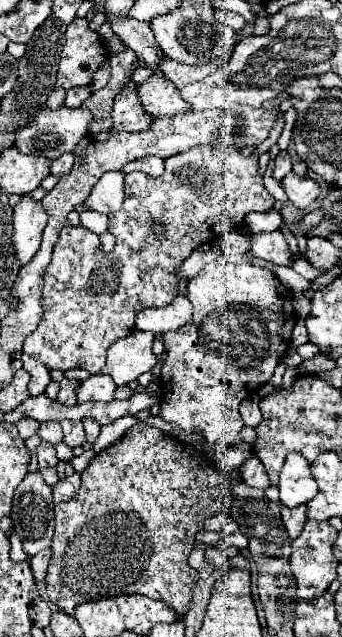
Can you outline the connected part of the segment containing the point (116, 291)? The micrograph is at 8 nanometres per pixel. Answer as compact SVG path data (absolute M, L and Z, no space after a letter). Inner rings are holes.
M194 147L186 153L180 153L180 155L172 155L172 159L166 159L166 171L162 177L158 179L148 179L148 175L144 173L128 173L126 175L126 199L124 199L124 205L120 211L108 215L108 225L112 225L112 235L116 237L116 247L112 253L108 255L102 255L100 259L94 259L94 251L98 247L98 237L88 231L86 227L62 227L60 231L60 237L58 237L58 243L54 245L54 253L52 253L52 261L46 269L46 275L44 275L44 291L42 291L42 307L44 307L44 315L42 315L42 321L38 323L36 331L30 333L24 341L24 353L32 355L36 361L42 361L46 369L60 369L60 371L68 371L68 369L86 369L88 373L100 373L100 369L104 367L104 361L106 361L106 349L110 343L114 343L116 339L128 335L132 329L134 329L134 317L140 309L144 307L164 307L168 303L172 303L172 299L178 295L178 267L184 263L184 259L196 249L200 247L200 243L208 241L208 235L212 235L212 229L216 235L226 235L230 229L242 225L244 221L244 215L250 213L250 211L268 211L272 209L274 205L274 197L264 189L262 185L262 177L260 177L260 171L258 171L258 159L254 157L242 157L238 153L236 147L224 147L224 149L216 149L216 147ZM154 223L164 223L166 225L166 237L164 239L154 239L152 235L152 225Z

